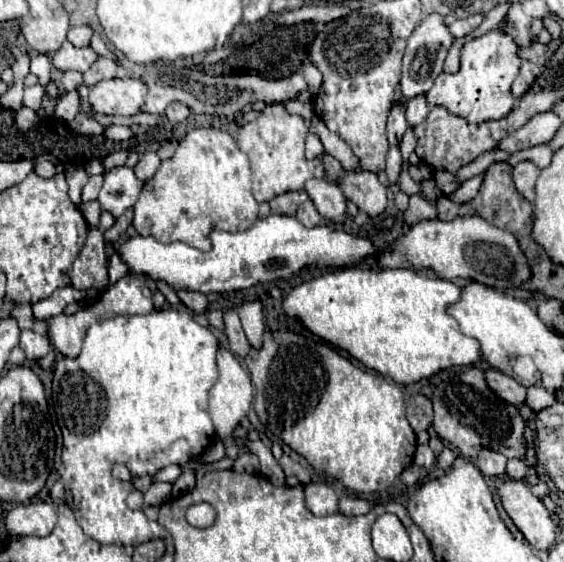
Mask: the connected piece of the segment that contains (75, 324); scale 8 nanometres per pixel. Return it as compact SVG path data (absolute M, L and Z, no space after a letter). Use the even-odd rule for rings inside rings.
M78 310L72 316L60 314L48 320L50 324L50 340L54 342L56 350L68 358L76 358L80 354L84 336L94 320L90 318L88 310Z

